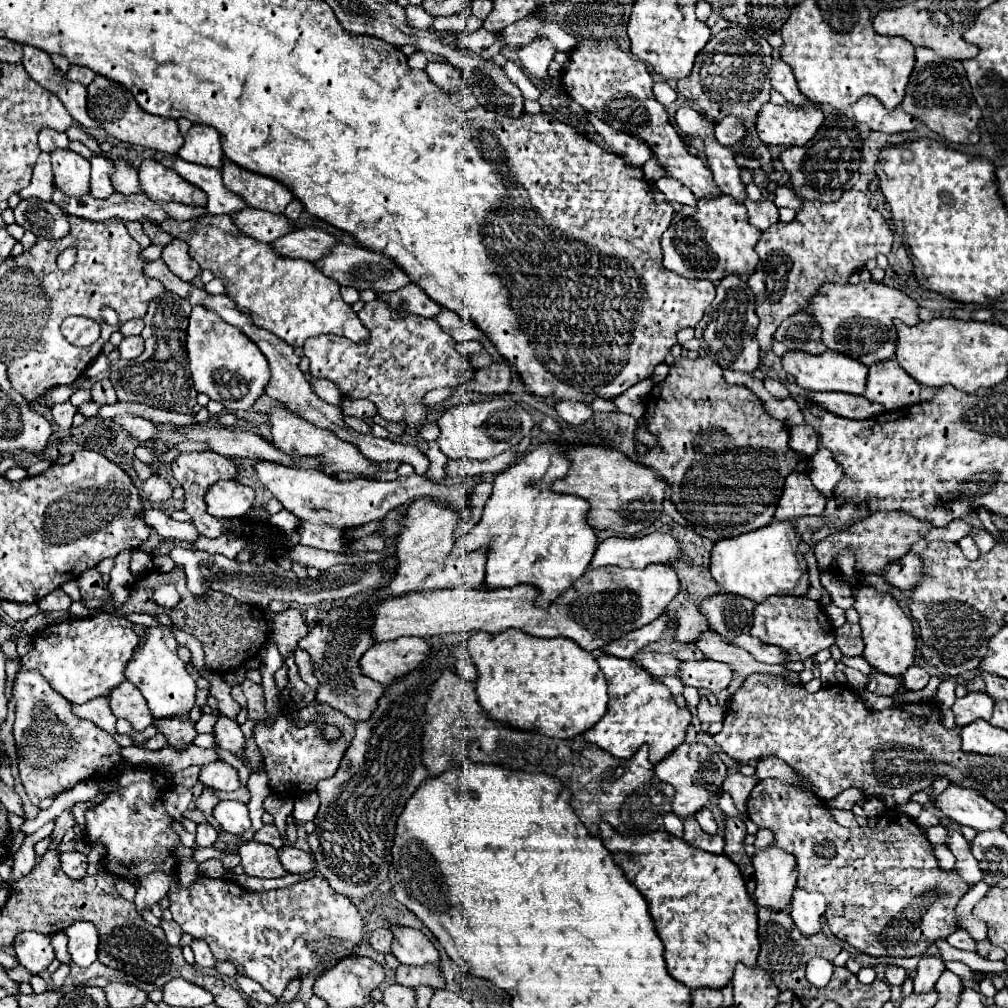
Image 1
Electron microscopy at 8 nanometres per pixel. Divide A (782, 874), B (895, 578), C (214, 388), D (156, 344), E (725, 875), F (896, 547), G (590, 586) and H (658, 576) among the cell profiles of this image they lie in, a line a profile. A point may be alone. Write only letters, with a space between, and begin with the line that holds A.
A
B
C
D
E
F
G H

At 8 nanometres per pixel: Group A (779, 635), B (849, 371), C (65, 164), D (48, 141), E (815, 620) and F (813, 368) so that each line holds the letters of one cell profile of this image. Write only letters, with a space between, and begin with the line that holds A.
A E
B F
C
D

